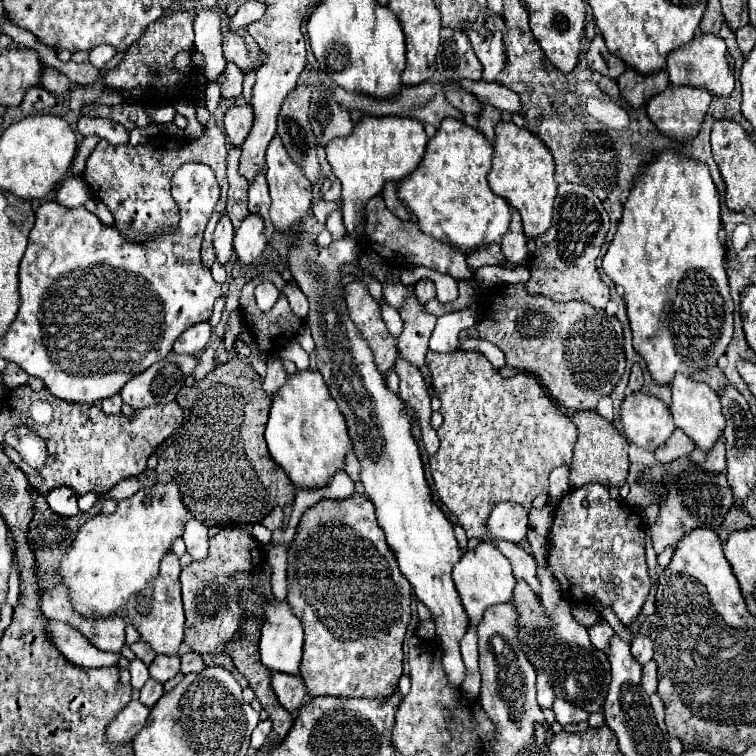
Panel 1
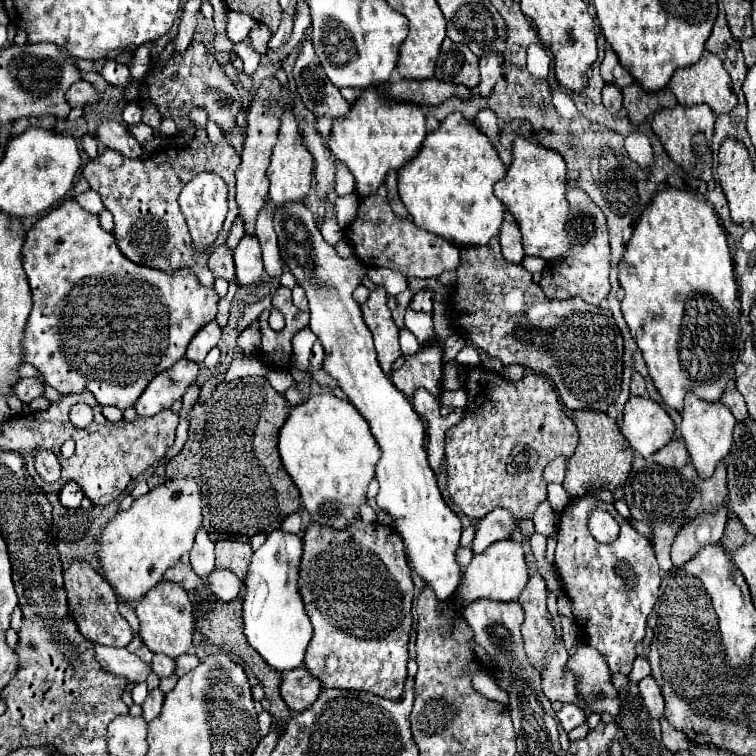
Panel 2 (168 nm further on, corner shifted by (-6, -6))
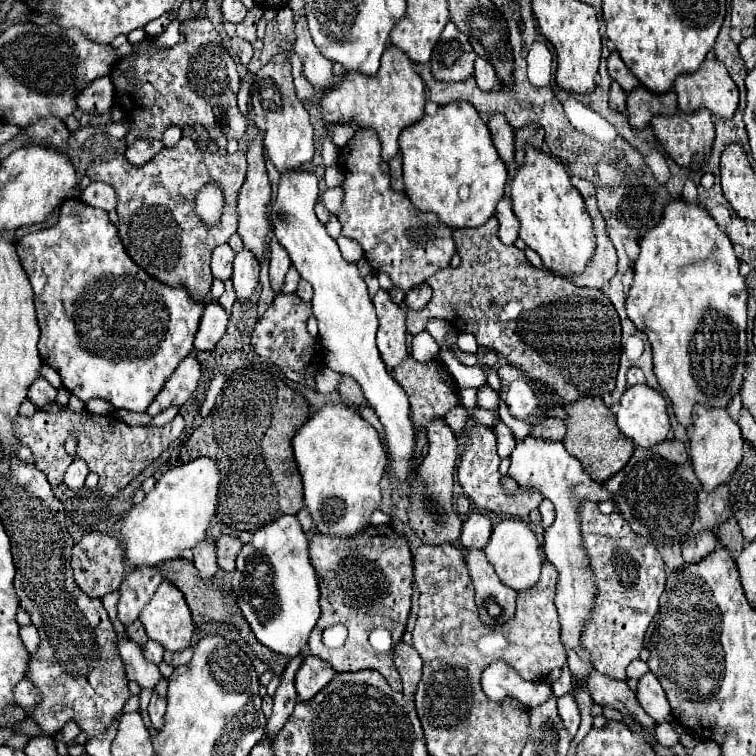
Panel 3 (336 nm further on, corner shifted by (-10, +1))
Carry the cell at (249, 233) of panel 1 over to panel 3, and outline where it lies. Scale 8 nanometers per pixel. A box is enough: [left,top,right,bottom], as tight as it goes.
[232,249,260,299]

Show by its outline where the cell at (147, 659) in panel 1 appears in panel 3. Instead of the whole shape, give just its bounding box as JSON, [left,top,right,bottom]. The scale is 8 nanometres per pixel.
[126,621,148,645]

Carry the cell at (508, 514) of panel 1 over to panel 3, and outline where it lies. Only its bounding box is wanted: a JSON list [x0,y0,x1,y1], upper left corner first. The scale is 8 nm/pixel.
[460,513,492,549]

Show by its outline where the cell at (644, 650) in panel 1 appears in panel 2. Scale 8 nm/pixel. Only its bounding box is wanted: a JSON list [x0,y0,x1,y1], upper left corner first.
[628,656,650,682]

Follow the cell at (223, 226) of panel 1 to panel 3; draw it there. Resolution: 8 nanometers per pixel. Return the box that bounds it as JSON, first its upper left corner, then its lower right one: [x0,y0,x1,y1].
[212,245,234,281]

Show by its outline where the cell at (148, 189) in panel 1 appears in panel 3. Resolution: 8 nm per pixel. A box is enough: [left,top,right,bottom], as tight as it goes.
[86,137,246,299]

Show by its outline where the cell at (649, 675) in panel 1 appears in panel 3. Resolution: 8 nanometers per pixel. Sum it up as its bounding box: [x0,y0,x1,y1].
[638,673,672,723]

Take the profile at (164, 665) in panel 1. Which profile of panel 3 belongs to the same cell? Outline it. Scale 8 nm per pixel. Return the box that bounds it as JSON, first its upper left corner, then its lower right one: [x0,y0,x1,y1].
[142,641,164,663]

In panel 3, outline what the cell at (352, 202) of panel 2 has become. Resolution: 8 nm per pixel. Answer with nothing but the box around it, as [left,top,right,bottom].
[322,187,344,215]

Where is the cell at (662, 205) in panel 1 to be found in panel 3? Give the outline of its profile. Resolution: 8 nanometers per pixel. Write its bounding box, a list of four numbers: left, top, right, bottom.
[626,199,748,427]

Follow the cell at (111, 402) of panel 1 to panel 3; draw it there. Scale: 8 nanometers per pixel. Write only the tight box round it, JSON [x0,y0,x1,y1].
[86,399,115,415]

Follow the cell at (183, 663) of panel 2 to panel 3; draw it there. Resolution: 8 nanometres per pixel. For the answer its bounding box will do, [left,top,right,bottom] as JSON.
[164,647,194,667]

